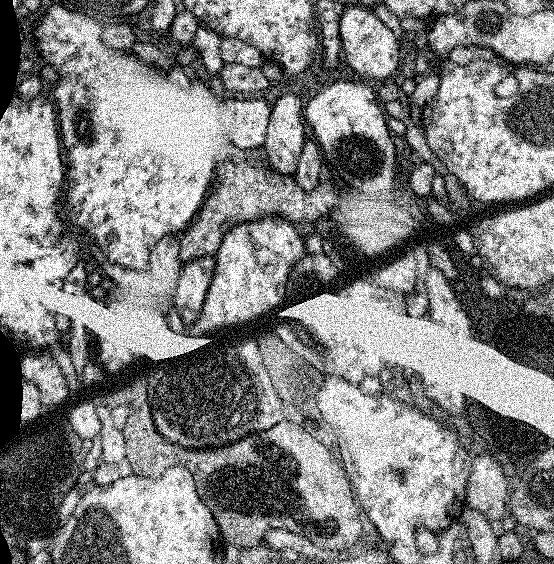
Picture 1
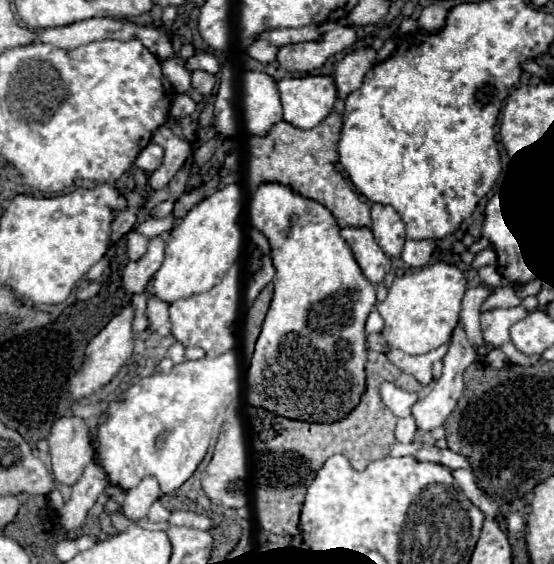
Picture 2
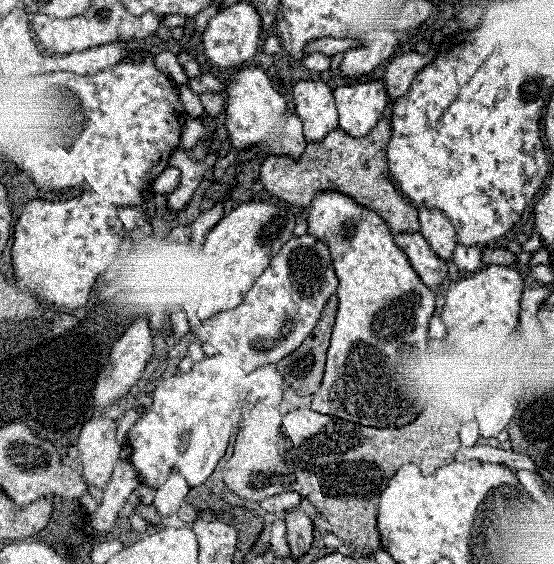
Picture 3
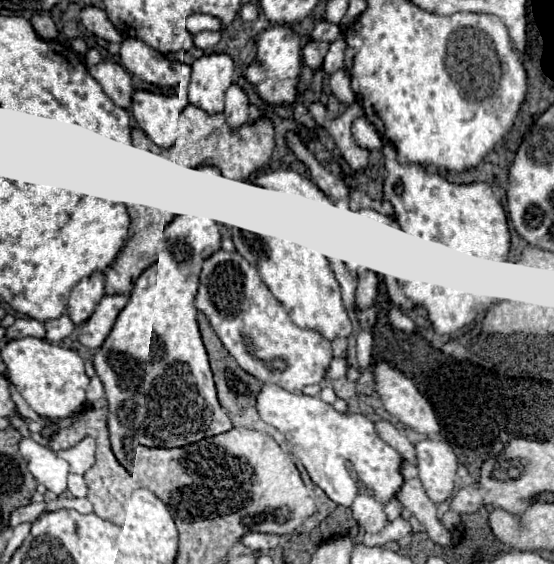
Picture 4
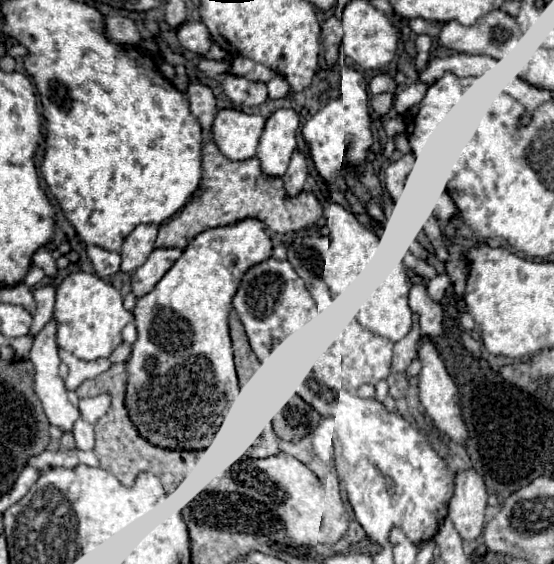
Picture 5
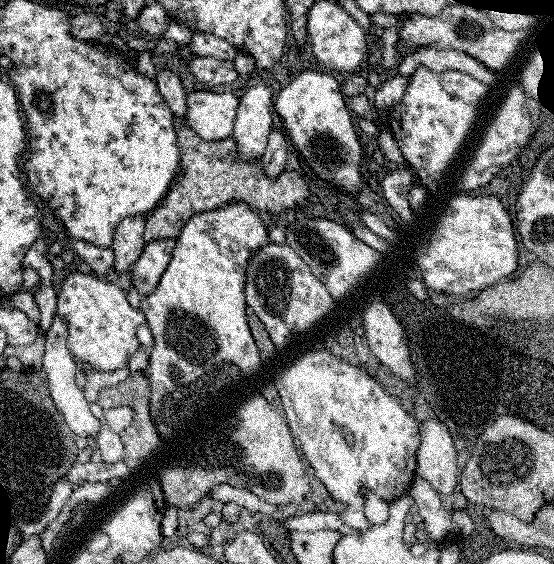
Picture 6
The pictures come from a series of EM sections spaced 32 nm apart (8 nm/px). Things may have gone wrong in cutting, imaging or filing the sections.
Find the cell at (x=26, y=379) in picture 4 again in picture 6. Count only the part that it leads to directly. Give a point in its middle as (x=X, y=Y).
(x=102, y=324)

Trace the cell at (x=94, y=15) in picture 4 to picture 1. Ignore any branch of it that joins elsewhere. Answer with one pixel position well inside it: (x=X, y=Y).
(x=185, y=27)

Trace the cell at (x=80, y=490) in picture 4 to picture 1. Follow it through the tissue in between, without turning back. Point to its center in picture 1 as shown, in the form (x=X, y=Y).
(x=114, y=443)

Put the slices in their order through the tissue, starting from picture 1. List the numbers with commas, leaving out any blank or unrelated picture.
1, 6, 5, 2, 3, 4

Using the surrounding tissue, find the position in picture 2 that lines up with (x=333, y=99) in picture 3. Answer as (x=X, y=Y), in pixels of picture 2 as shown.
(x=277, y=88)

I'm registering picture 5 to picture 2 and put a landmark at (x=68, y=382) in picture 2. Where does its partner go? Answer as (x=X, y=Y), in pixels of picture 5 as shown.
(x=472, y=433)

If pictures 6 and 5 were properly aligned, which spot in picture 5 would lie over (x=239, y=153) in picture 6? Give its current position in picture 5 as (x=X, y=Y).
(x=260, y=177)

